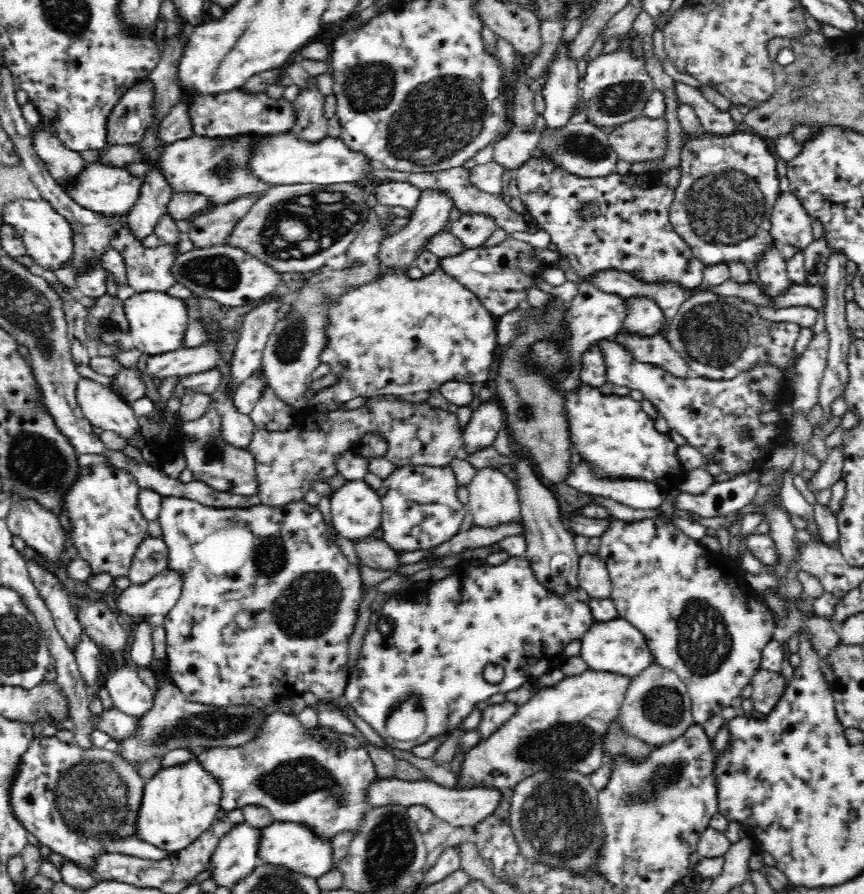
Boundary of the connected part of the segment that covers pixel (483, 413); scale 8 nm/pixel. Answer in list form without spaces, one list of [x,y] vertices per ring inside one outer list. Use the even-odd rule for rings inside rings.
[[[497,398],[486,403],[476,402],[472,418],[463,431],[465,450],[470,453],[490,446],[505,424],[505,412]]]

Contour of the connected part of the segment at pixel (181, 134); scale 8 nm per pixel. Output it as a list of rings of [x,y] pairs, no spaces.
[[[184,101],[170,109],[168,116],[160,122],[158,136],[172,144],[180,139],[194,135],[194,123],[190,117],[189,105]]]

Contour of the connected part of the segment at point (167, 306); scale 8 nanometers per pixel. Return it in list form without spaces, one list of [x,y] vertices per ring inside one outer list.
[[[148,291],[135,293],[122,301],[134,348],[148,355],[164,354],[182,347],[182,338],[193,314],[187,312],[185,301],[168,293]]]

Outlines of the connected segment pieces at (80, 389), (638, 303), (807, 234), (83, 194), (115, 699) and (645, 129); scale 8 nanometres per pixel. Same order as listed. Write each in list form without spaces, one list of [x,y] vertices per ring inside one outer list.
[[[82,377],[77,386],[77,401],[94,426],[118,433],[122,438],[140,434],[140,418],[134,414],[132,406],[97,381]]]
[[[624,295],[624,320],[620,324],[620,336],[654,337],[666,327],[663,310],[654,298],[647,295]]]
[[[780,193],[775,209],[772,209],[771,233],[780,246],[790,244],[800,251],[814,242],[812,216],[795,194]]]
[[[97,160],[85,163],[80,172],[69,179],[68,182],[60,182],[60,188],[68,195],[68,198],[76,202],[82,208],[100,213],[104,217],[125,217],[138,198],[142,177],[136,178],[125,167],[114,166]]]
[[[132,665],[116,666],[106,675],[103,686],[116,709],[138,718],[152,708],[155,693],[140,679]]]
[[[645,115],[622,124],[610,132],[608,140],[619,159],[636,162],[661,160],[668,148],[668,126],[666,120],[648,118]]]

